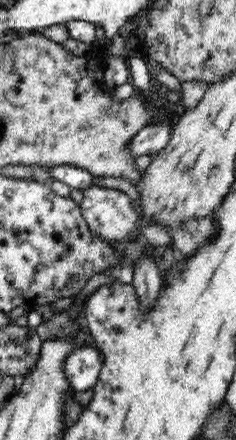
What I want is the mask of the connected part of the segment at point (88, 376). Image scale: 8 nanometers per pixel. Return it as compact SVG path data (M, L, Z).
M86 346L72 352L66 362L66 375L74 392L90 390L96 384L101 371L100 353Z

